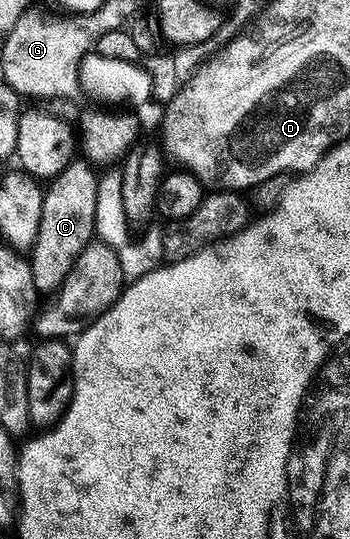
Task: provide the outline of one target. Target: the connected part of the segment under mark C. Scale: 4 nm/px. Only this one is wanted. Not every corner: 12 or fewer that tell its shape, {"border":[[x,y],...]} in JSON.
{"border":[[85,159],[49,178],[28,255],[57,294],[95,240],[98,180]]}

